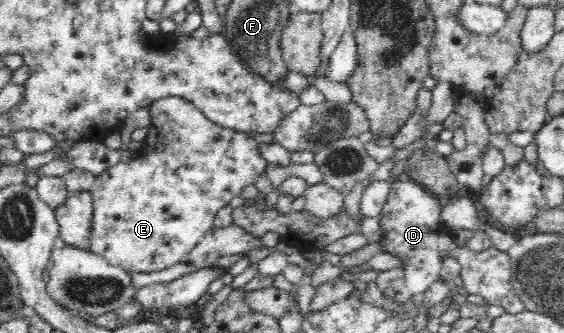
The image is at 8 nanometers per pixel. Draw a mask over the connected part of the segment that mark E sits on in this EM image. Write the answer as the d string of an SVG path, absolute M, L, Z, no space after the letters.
M168 96L156 100L152 105L150 112L149 132L144 139L144 147L139 150L137 156L127 164L121 161L103 172L101 176L97 177L93 188L90 190L92 194L92 224L91 224L91 240L90 252L99 254L109 261L113 266L120 266L127 272L155 272L158 270L165 270L174 264L177 264L188 252L191 252L197 246L197 243L211 230L215 224L215 214L223 206L227 206L229 201L238 194L248 184L253 184L258 175L266 172L268 162L257 152L258 142L245 135L244 132L239 132L235 129L223 128L221 125L213 123L195 106L193 103L185 100L180 96Z

